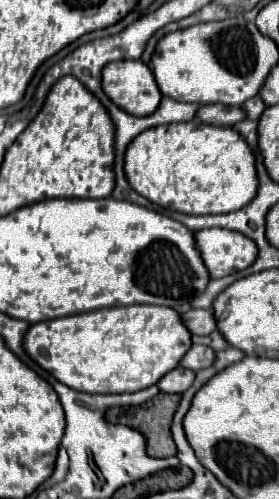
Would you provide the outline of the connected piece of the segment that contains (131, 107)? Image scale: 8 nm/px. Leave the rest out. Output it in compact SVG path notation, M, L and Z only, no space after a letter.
M113 61L103 69L103 89L115 105L131 115L149 115L163 95L153 71L141 61Z

